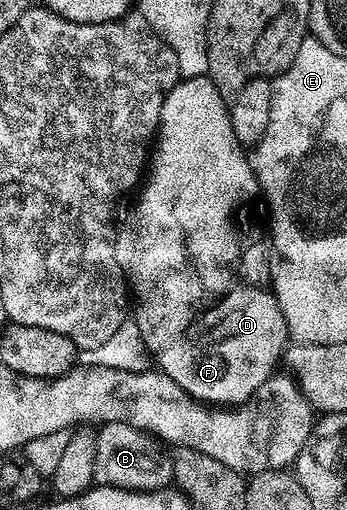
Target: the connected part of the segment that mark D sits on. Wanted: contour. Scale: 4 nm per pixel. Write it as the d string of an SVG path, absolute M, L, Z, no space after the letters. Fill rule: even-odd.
M207 76L203 78L186 78L177 82L174 89L170 90L165 96L164 103L160 109L160 129L154 142L154 149L150 154L150 165L147 167L146 177L138 190L140 199L137 200L136 207L133 208L132 215L128 218L128 223L121 228L120 234L118 230L114 238L116 262L126 275L126 282L130 287L131 297L134 299L134 314L136 310L134 324L138 328L138 332L142 332L142 340L148 350L151 346L168 346L168 332L176 330L180 326L182 316L188 316L188 314L194 314L194 316L202 314L204 316L202 322L210 320L216 326L220 322L220 346L216 348L216 352L226 354L226 358L230 358L230 356L232 358L242 358L242 352L258 352L258 348L274 348L274 346L278 346L278 342L280 342L278 338L282 336L282 326L286 326L286 320L282 316L280 305L277 304L275 295L269 289L242 277L234 277L234 284L232 284L230 282L233 275L230 272L230 260L232 258L230 256L224 258L224 228L226 228L224 220L228 218L228 213L234 209L234 204L250 200L256 193L258 193L256 173L252 171L252 164L245 147L241 146L238 136L234 136L232 111L225 95L221 94L220 89ZM180 298L196 298L196 300L194 300L194 304L186 304L186 306L184 306L184 300L182 300L182 306L180 306Z

